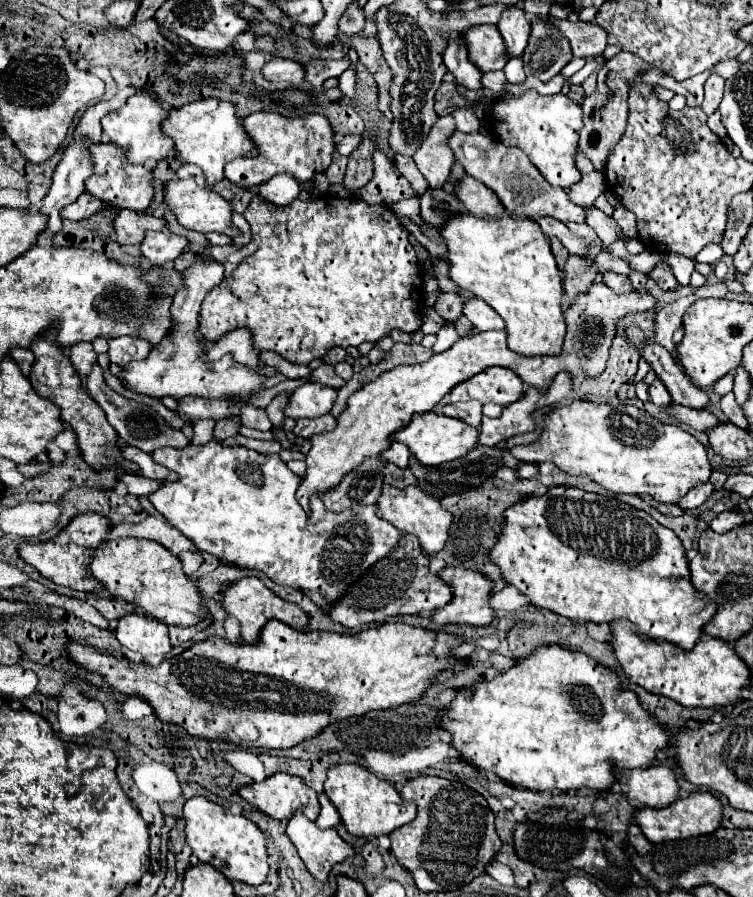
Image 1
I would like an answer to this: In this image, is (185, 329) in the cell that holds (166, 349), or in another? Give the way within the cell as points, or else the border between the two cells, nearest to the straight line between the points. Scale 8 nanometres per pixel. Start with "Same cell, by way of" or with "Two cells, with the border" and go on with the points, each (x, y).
Same cell, by way of (167, 345)

